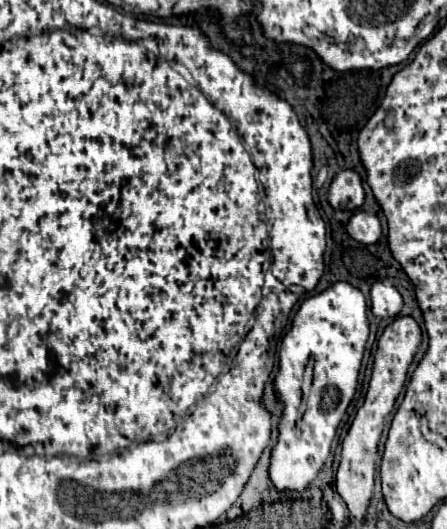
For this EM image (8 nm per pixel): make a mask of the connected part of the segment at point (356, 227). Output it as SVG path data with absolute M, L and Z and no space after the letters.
M356 211L346 227L348 235L364 245L376 243L382 235L382 227L380 227L380 219L376 215L370 215L366 211Z

